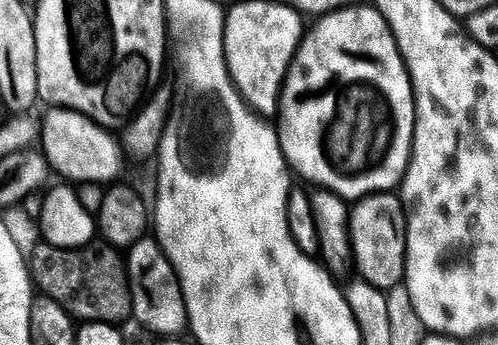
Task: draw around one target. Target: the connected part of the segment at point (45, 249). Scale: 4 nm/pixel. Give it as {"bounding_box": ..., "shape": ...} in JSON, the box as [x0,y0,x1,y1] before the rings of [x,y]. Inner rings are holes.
{"bounding_box":[28,243,134,326],"shape":[[[38,243],[28,253],[30,280],[37,292],[56,299],[60,307],[69,311],[79,322],[103,321],[121,326],[134,315],[130,276],[126,270],[126,258],[113,245],[91,243],[82,249],[55,249],[53,245]]]}

